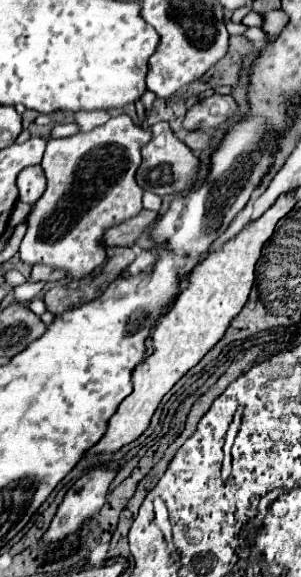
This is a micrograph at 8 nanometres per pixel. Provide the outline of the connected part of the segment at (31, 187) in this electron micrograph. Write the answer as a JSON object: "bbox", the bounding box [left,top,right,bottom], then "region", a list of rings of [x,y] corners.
{"bbox":[18,165,46,205],"region":[[[34,165],[34,167],[24,169],[18,175],[18,189],[20,189],[20,201],[34,205],[46,189],[46,177],[44,177],[42,167]]]}

